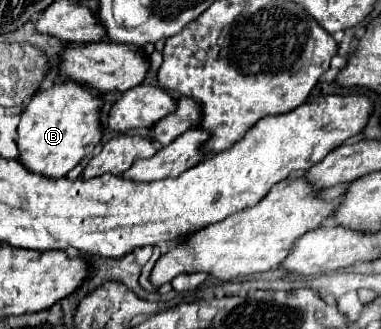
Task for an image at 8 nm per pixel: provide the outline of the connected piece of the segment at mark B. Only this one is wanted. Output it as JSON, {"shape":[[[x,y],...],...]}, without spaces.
{"shape":[[[57,83],[49,89],[41,89],[21,115],[17,127],[19,161],[33,173],[45,177],[65,177],[85,155],[101,143],[103,99],[81,83]]]}

